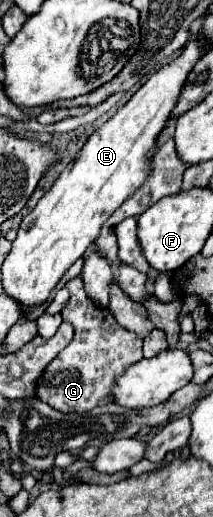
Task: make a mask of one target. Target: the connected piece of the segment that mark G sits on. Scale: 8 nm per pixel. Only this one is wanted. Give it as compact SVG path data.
M80 277L72 279L66 289L72 297L62 309L62 317L74 325L76 333L70 345L46 365L36 383L34 395L62 413L86 413L108 397L116 377L120 377L124 369L142 359L142 339L136 333L120 327L106 307L98 307L92 299L88 299Z

